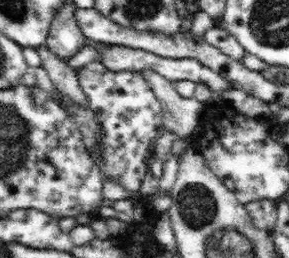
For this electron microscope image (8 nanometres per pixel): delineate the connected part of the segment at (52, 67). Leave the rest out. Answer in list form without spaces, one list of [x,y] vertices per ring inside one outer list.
[[[40,47],[37,52],[41,58],[41,66],[48,71],[57,90],[66,97],[70,97],[78,105],[87,107],[88,98],[80,88],[75,68],[68,65],[60,57],[52,54],[52,51],[47,47]]]

